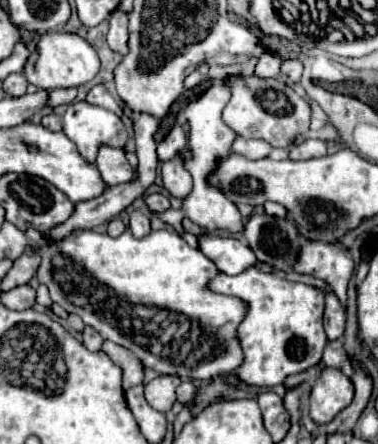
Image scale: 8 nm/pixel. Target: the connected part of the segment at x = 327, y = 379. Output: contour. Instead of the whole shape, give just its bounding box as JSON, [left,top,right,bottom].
[310,367,354,423]

